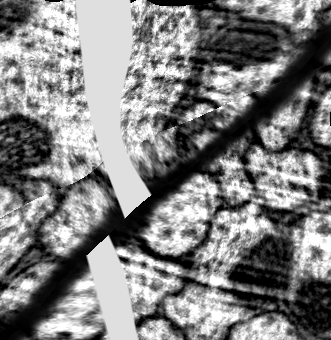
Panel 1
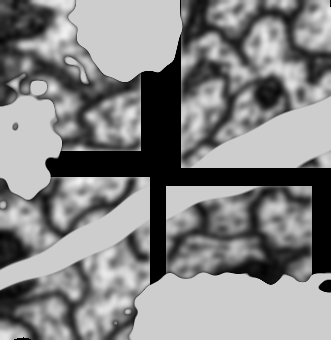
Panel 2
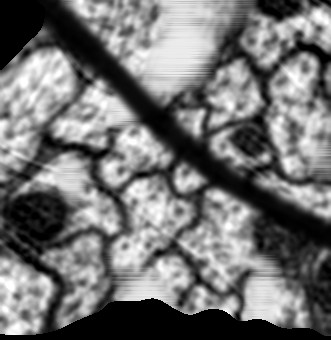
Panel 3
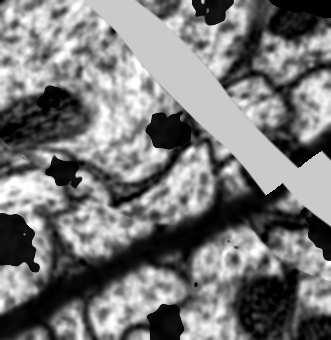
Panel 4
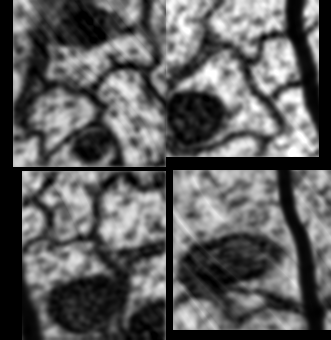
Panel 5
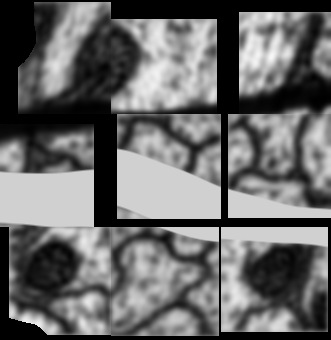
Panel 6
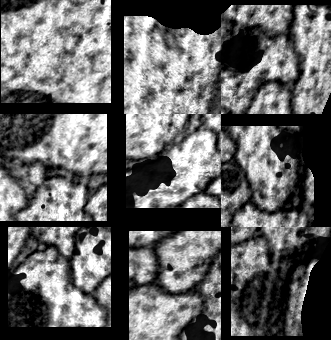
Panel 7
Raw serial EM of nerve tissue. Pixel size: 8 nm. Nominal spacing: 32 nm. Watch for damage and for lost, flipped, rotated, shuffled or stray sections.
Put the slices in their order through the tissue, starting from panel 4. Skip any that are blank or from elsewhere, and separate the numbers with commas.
4, 5, 3, 1, 2, 6, 7

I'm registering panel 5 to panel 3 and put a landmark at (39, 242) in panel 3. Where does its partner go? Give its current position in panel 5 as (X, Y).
(195, 142)

